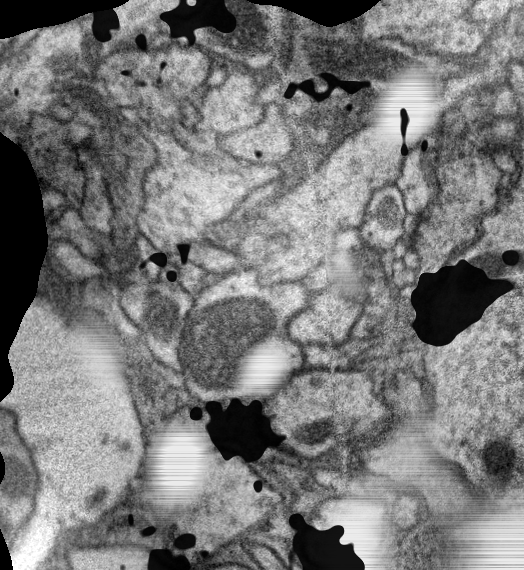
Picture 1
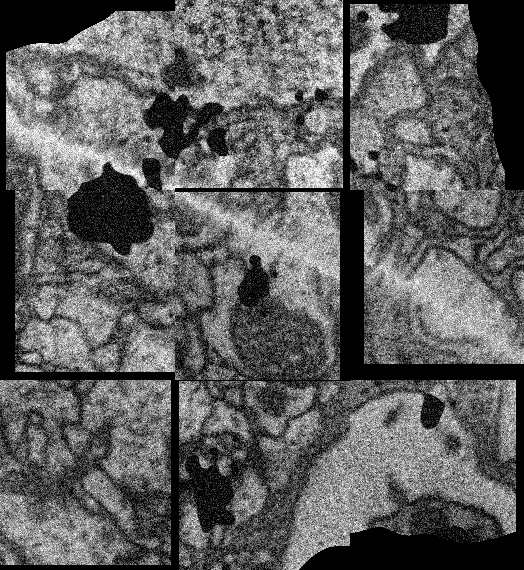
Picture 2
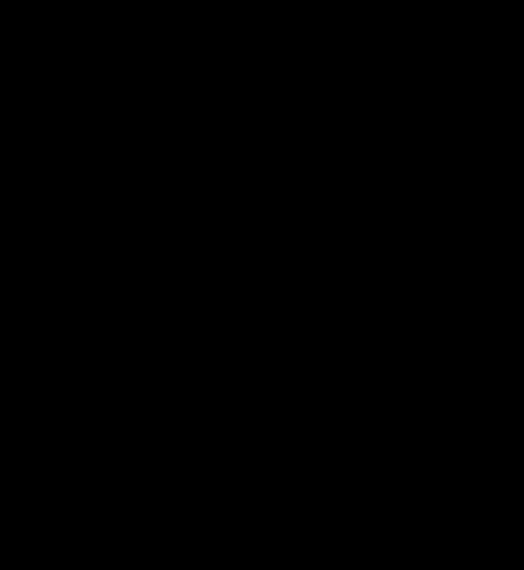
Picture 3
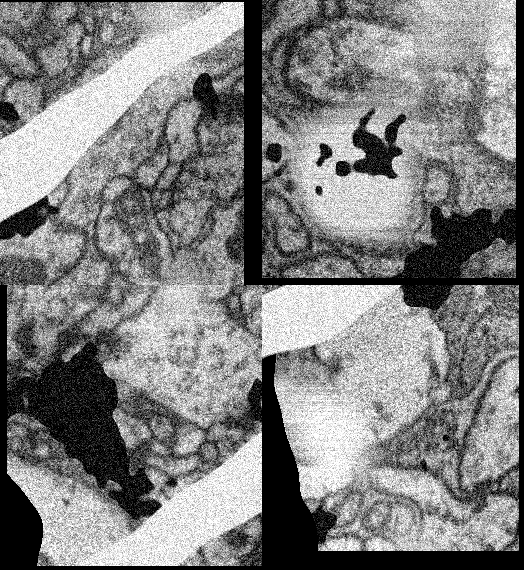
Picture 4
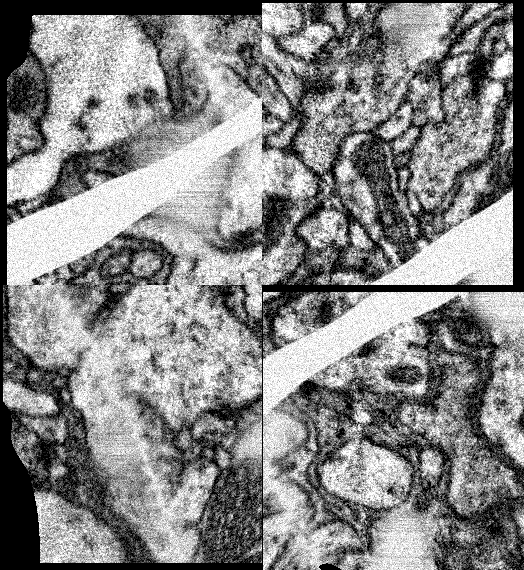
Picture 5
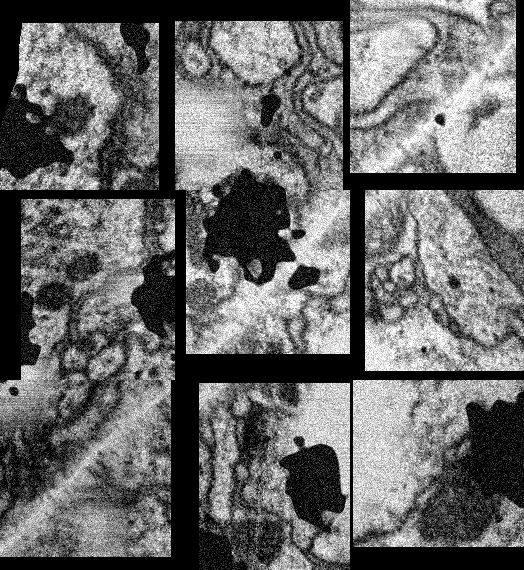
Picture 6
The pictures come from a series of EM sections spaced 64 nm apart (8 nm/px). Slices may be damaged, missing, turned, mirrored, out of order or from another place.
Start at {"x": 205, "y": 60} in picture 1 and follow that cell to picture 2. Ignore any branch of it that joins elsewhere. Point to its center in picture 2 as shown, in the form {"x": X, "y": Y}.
{"x": 18, "y": 393}

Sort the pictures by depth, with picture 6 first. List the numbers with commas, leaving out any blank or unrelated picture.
6, 5, 4, 2, 1

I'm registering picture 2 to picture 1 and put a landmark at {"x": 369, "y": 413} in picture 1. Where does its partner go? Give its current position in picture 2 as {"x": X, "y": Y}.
{"x": 330, "y": 165}

